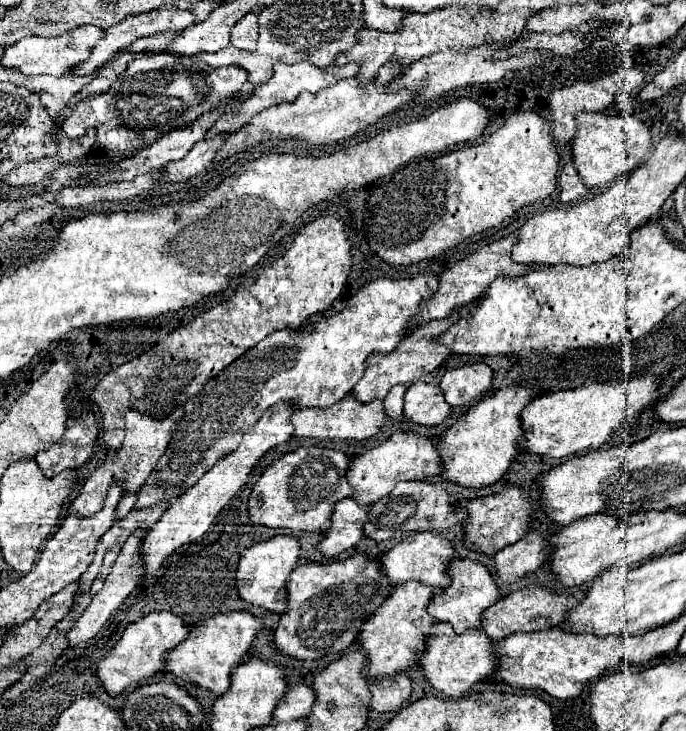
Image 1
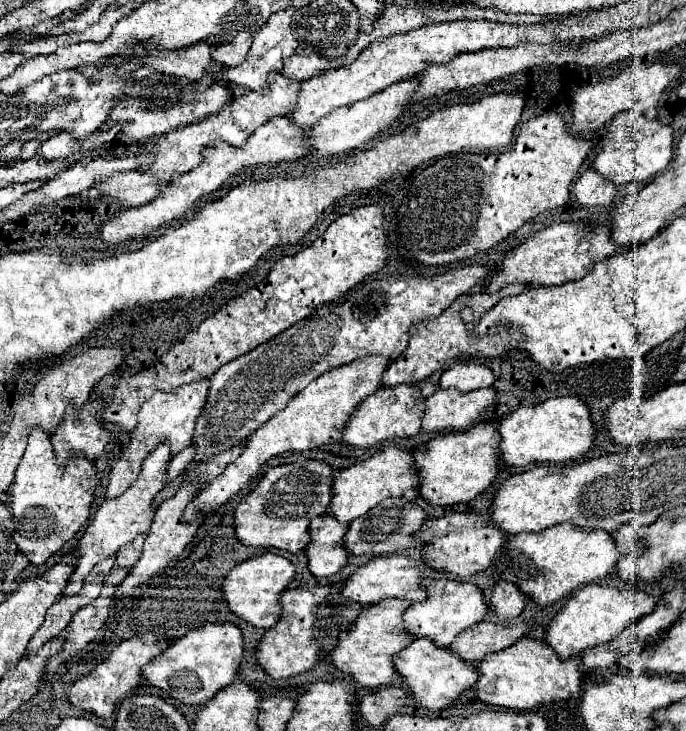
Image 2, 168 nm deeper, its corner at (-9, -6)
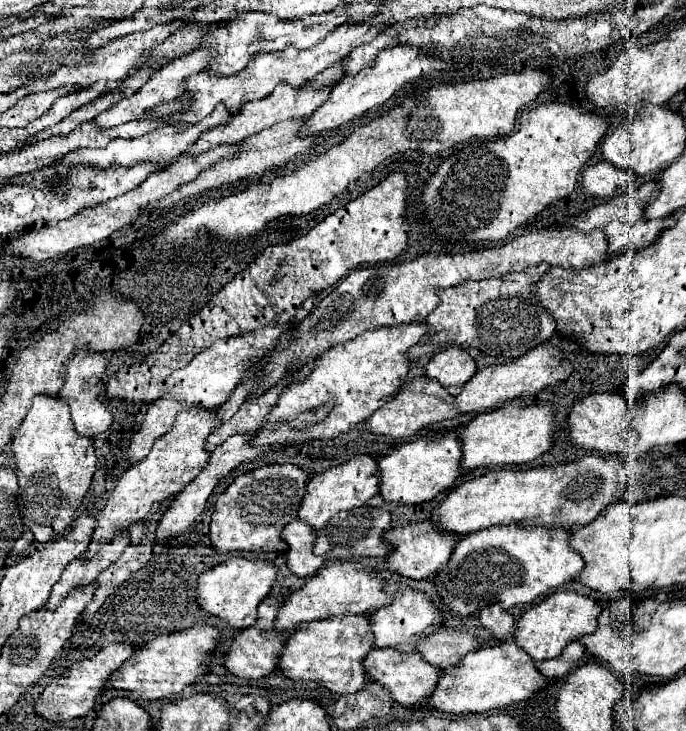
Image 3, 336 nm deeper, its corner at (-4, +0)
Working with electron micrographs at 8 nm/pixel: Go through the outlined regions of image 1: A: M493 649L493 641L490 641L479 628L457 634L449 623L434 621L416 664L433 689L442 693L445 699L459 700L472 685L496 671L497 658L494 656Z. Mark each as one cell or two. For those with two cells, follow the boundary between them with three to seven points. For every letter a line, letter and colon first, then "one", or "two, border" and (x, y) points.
A: one

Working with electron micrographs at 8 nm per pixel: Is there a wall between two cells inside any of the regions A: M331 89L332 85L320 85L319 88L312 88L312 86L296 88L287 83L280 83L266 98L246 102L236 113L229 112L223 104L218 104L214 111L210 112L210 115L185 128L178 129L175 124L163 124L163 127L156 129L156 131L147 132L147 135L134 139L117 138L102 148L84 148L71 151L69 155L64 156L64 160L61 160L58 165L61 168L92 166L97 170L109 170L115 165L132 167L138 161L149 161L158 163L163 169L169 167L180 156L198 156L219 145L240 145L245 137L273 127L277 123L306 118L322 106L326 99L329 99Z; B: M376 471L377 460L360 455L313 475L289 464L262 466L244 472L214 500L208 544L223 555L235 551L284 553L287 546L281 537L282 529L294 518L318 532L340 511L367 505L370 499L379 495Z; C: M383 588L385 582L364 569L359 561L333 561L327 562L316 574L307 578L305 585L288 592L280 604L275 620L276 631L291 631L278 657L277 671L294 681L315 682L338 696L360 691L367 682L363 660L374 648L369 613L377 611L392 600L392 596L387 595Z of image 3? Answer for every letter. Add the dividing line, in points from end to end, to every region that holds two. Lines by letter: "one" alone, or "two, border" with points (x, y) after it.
A: two, border (233, 113), (222, 125), (206, 129), (181, 155)
B: two, border (312, 475), (307, 481), (305, 494), (299, 502), (297, 517)
C: two, border (368, 614), (343, 614), (322, 620), (312, 620), (301, 623), (291, 632)

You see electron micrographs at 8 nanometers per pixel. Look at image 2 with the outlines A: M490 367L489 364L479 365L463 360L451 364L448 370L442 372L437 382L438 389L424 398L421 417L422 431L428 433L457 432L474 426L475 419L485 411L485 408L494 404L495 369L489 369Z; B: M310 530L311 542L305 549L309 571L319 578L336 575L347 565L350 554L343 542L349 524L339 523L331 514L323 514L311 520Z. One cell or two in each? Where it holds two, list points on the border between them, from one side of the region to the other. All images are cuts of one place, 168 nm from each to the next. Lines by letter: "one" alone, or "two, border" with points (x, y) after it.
A: two, border (492, 387), (476, 388), (466, 392), (453, 387), (439, 388)
B: one

